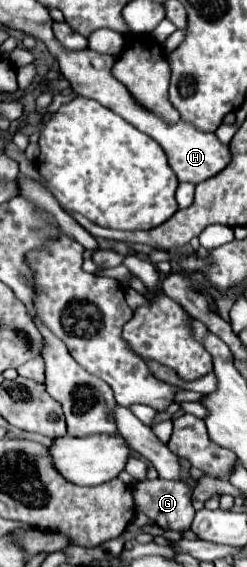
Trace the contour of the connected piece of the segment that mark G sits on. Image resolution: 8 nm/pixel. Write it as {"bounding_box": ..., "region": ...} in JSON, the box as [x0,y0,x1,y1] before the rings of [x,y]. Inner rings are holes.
{"bounding_box":[132,480,194,532],"region":[[[142,480],[132,486],[136,510],[144,512],[154,524],[164,530],[182,532],[194,518],[190,488],[170,480]]]}

